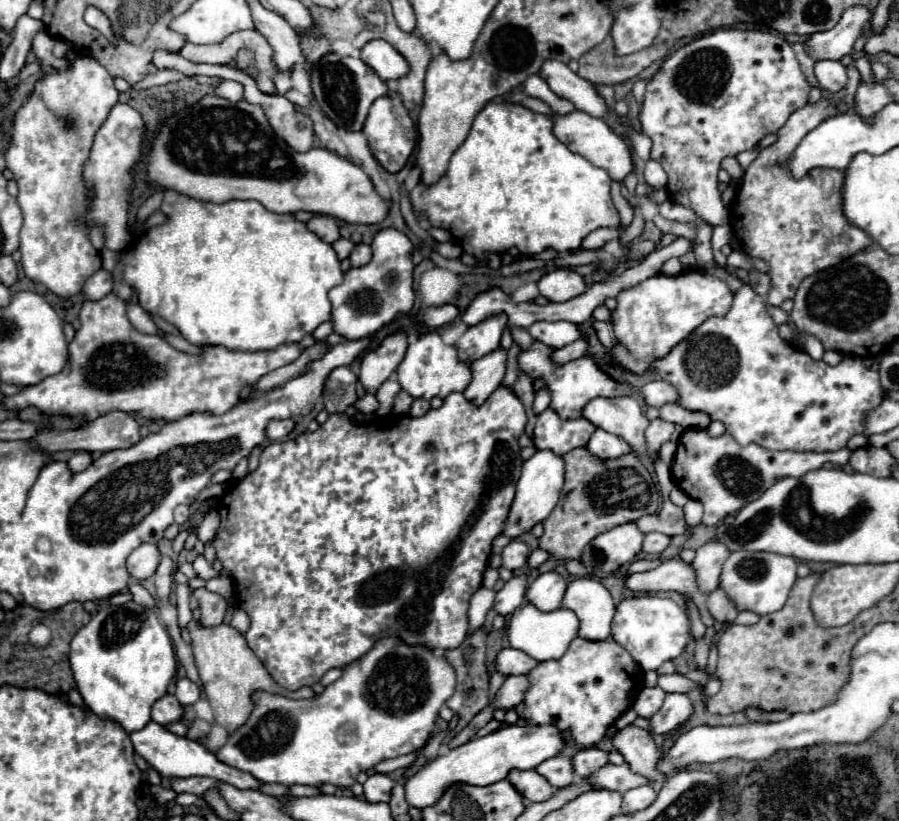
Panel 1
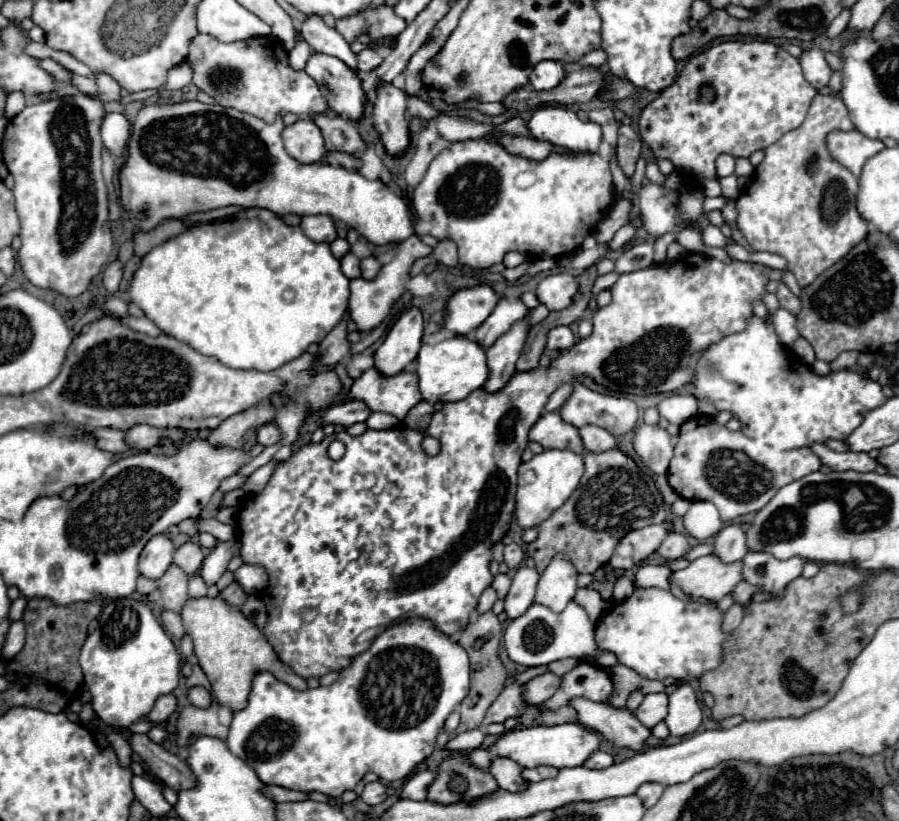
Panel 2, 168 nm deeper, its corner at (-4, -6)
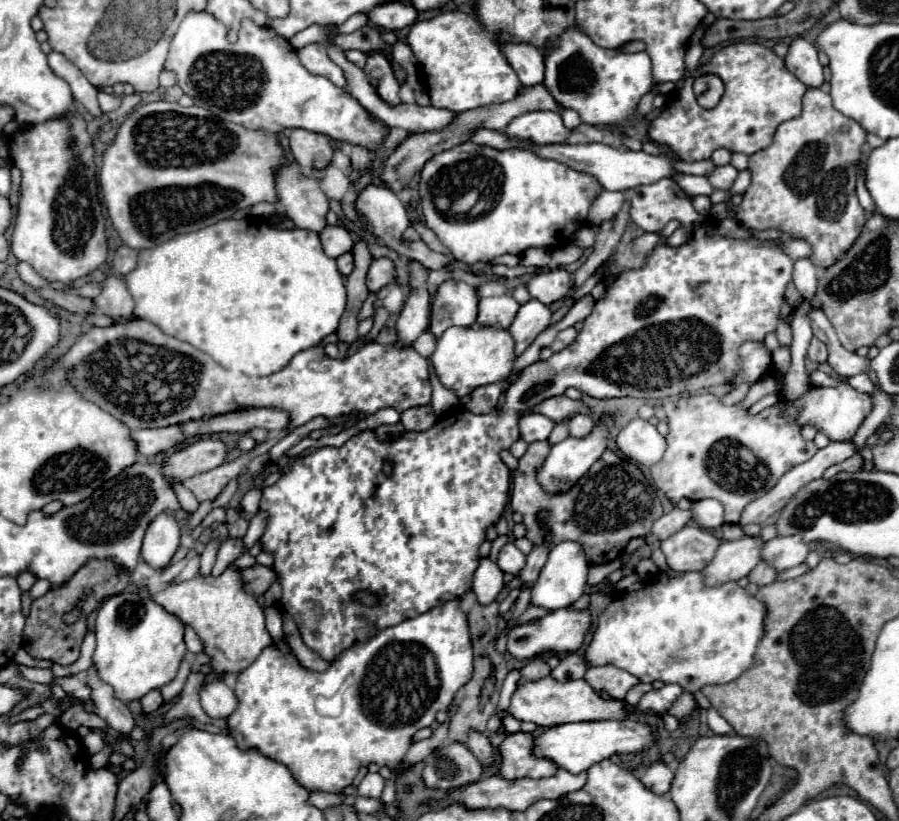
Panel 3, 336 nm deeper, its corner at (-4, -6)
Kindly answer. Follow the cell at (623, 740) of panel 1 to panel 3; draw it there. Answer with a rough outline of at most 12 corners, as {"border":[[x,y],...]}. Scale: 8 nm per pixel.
{"border":[[519,679],[509,713],[555,727],[625,719],[587,681]]}

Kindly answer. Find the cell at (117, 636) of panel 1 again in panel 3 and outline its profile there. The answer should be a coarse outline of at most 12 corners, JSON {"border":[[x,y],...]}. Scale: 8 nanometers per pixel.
{"border":[[135,593],[97,613],[93,663],[125,703],[169,683],[185,623]]}

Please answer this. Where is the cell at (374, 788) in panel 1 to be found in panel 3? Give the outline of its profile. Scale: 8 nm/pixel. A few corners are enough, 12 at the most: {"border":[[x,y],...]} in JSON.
{"border":[[367,773],[357,787],[357,795],[379,799],[385,779]]}

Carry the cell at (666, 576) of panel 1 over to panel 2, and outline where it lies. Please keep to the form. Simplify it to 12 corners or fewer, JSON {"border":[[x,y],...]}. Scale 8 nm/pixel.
{"border":[[707,555],[673,571],[685,595],[717,603],[743,579],[741,561]]}

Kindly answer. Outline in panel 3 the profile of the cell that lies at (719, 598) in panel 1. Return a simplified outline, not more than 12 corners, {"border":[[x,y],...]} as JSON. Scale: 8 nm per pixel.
{"border":[[761,561],[751,573],[749,581],[767,585],[777,579],[779,571]]}

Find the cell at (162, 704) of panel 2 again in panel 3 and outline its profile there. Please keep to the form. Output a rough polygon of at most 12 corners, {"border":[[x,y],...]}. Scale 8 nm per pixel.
{"border":[[159,689],[145,693],[139,699],[145,713],[161,707]]}

